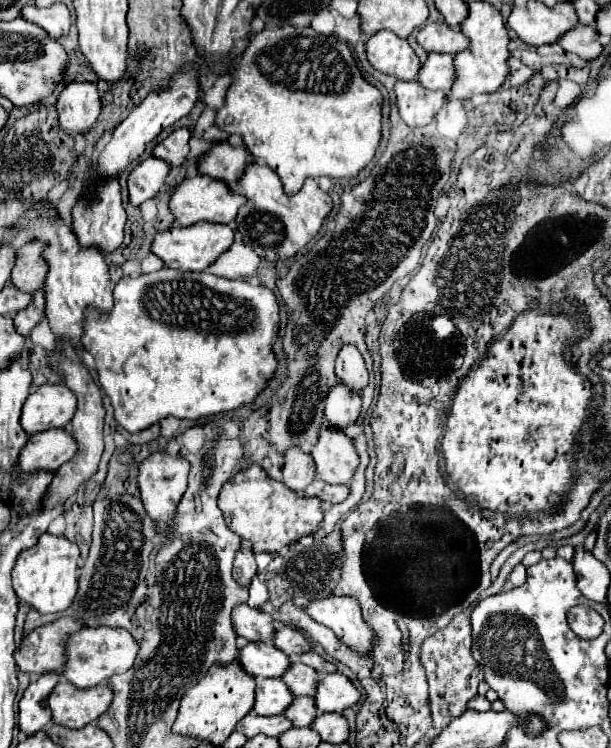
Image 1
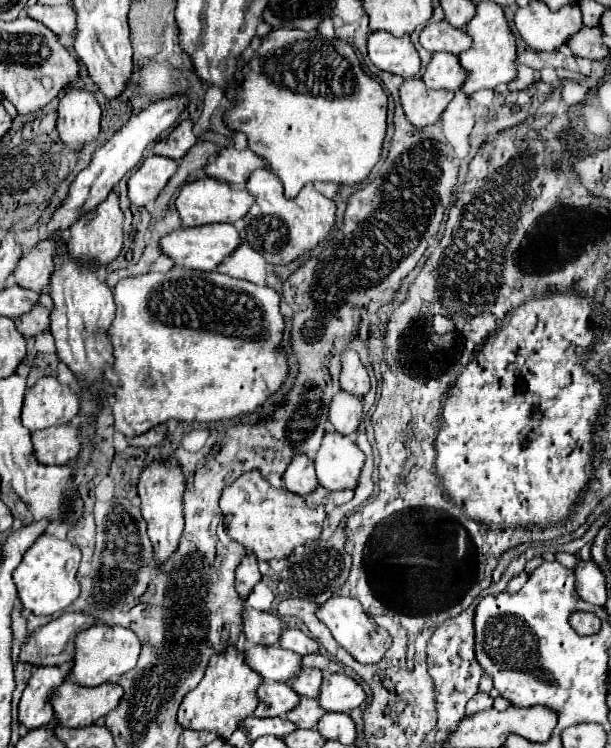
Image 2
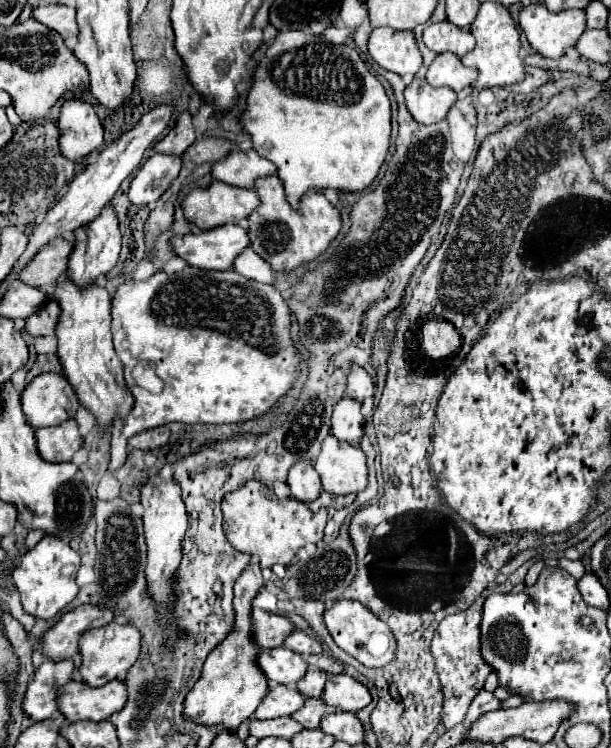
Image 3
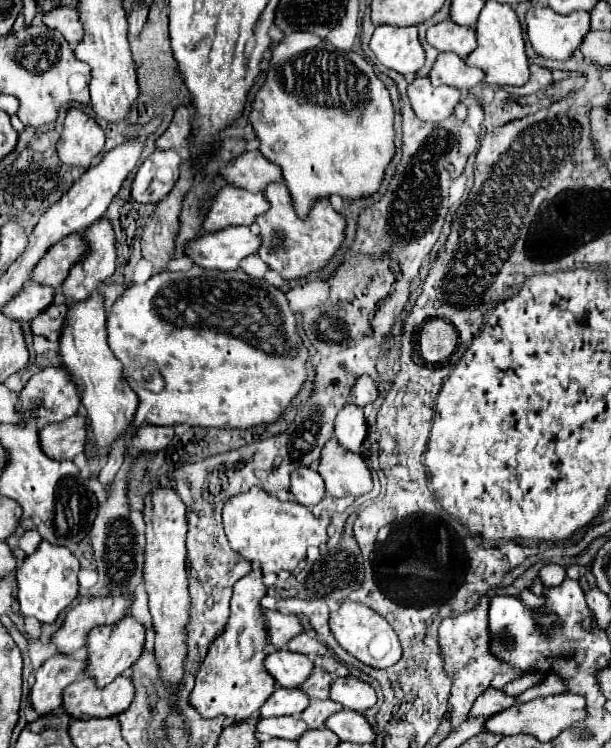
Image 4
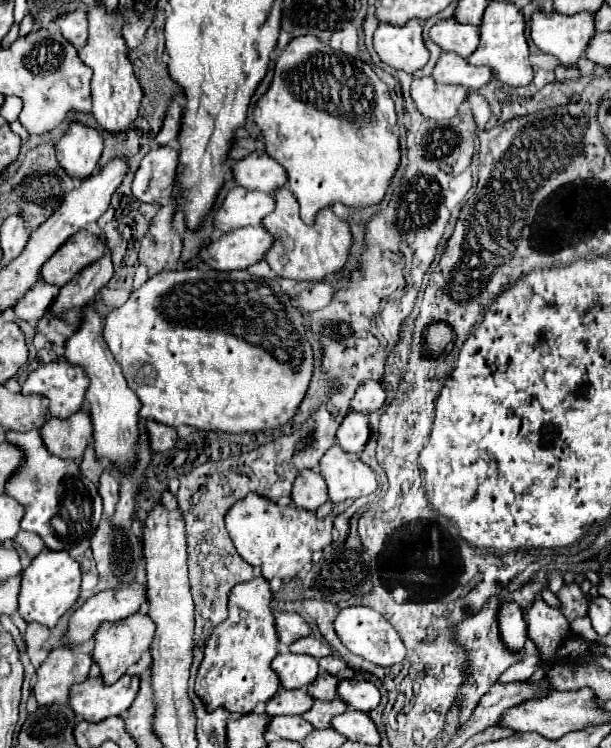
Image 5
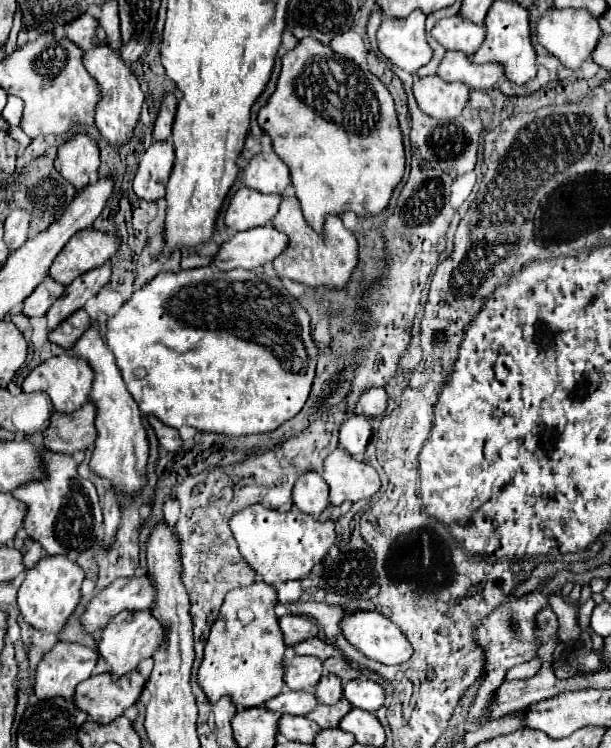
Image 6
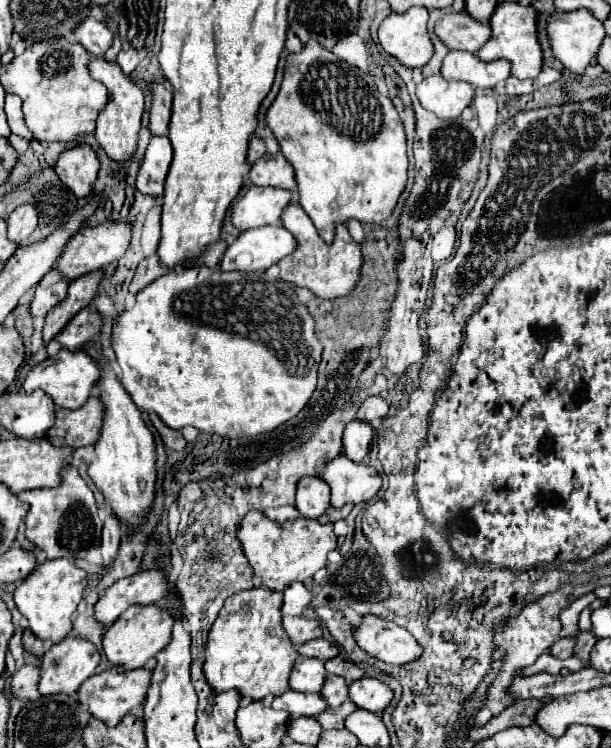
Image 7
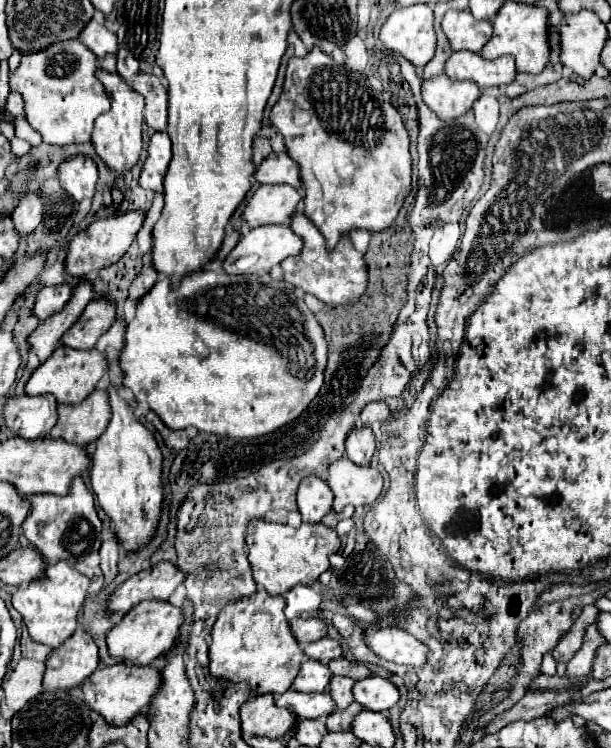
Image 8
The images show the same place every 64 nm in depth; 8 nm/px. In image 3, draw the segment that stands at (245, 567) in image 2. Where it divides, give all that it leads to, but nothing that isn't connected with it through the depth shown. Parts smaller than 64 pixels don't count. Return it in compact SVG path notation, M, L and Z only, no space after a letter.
M252 560L234 584L236 626L232 634L220 646L216 646L212 654L208 654L200 680L184 700L184 718L202 726L224 726L228 732L236 732L236 728L254 714L264 694L268 692L264 672L260 672L260 668L256 666L258 648L252 642L250 618L248 618L252 598L258 594L262 586L264 586L264 578L260 566L256 560Z

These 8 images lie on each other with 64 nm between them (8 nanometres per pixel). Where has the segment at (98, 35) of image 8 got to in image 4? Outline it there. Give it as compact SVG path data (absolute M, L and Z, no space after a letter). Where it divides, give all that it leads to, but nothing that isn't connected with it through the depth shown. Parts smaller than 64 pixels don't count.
M58 6L58 8L52 8L50 12L44 12L42 14L42 22L52 28L52 30L58 30L66 42L74 48L80 38L84 36L84 30L80 26L80 20L78 20L78 10L76 8L68 8L68 6Z

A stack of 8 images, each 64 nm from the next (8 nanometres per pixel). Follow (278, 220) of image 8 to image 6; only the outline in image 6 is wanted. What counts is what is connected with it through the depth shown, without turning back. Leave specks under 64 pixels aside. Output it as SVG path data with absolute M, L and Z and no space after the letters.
M240 188L234 196L230 196L228 208L224 212L224 224L230 230L248 230L256 226L266 226L276 216L280 206L280 196L260 194L256 190Z

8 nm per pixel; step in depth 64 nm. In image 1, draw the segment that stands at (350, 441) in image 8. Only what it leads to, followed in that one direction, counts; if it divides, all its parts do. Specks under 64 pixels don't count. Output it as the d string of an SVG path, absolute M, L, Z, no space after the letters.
M344 384L330 386L328 396L326 396L324 414L332 426L344 430L348 424L354 424L360 416L360 408L362 408L362 400L358 392L346 388Z

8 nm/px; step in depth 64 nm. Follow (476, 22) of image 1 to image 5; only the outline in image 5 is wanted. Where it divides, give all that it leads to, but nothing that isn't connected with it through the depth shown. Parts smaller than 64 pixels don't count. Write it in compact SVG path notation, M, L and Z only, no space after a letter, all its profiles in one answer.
M490 2L484 16L482 16L482 24L480 24L480 46L476 48L476 52L468 58L470 64L474 66L488 66L492 70L492 78L500 80L502 84L508 86L528 86L532 82L532 66L528 60L528 42L524 36L524 16L516 6L508 6L508 2Z

